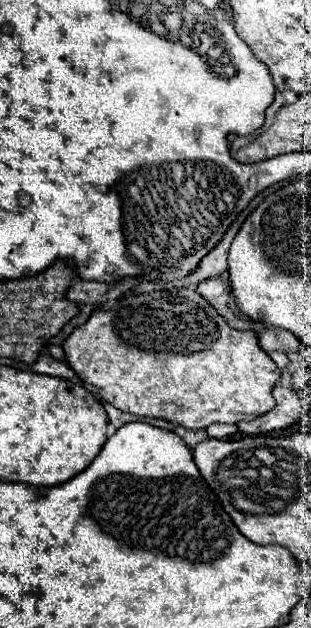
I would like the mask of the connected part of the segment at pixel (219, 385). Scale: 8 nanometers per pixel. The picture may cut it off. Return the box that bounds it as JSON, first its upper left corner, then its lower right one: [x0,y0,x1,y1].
[64,289,280,429]

